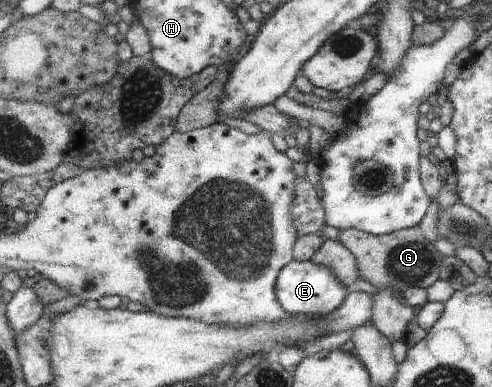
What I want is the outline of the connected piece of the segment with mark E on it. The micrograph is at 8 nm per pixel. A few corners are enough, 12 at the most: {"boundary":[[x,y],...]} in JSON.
{"boundary":[[292,261],[277,280],[291,315],[324,316],[348,290],[330,268]]}

